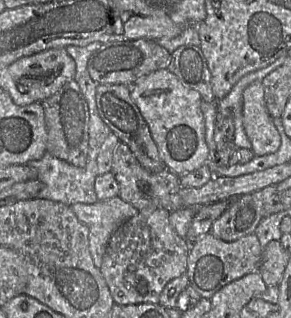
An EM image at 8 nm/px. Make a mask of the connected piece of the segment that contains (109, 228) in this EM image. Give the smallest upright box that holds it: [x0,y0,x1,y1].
[70,195,139,269]

